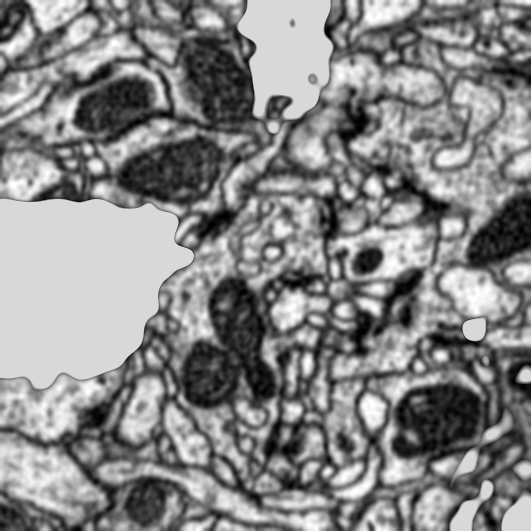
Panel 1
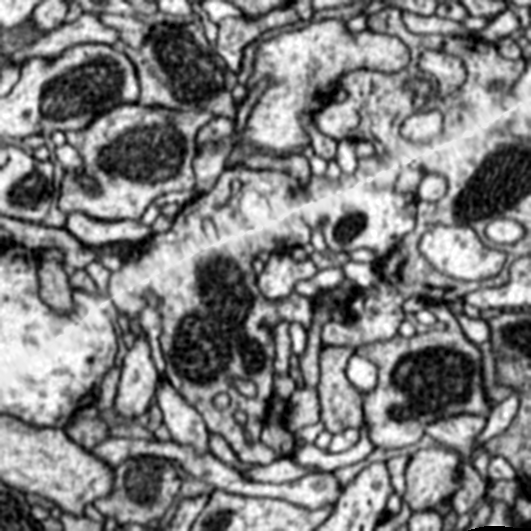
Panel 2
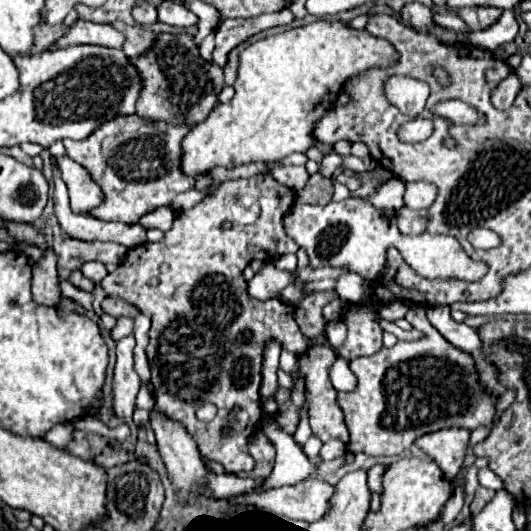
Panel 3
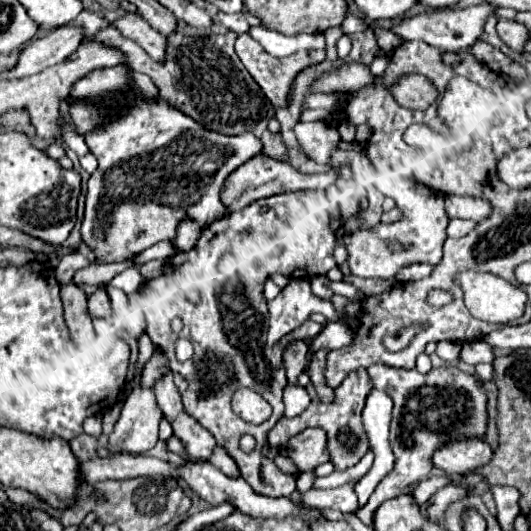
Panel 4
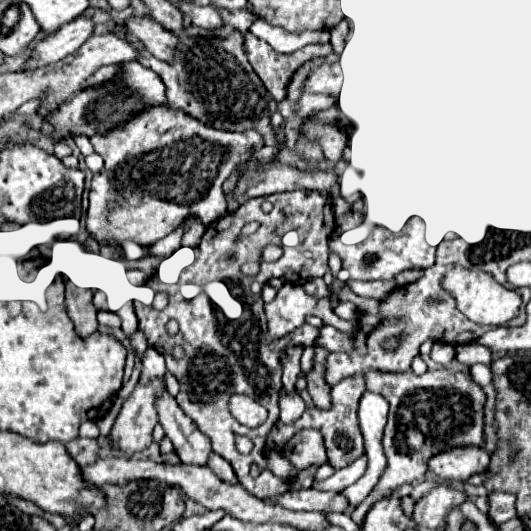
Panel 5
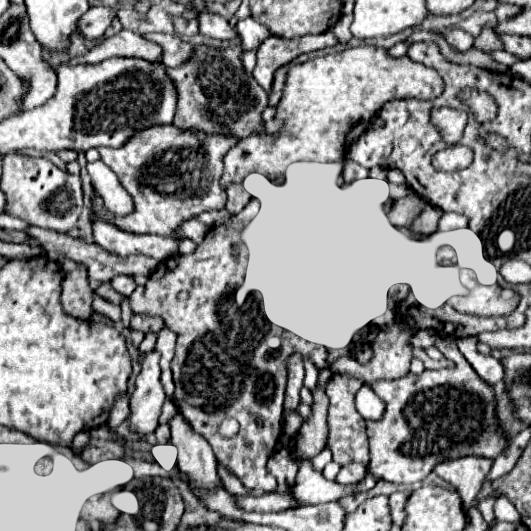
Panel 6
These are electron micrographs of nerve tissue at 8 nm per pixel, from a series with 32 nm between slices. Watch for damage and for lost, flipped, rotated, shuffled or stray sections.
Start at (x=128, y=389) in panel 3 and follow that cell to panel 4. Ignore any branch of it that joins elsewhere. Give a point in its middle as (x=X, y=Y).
(x=136, y=432)

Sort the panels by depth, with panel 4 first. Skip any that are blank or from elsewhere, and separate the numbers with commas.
4, 5, 1, 2, 6, 3

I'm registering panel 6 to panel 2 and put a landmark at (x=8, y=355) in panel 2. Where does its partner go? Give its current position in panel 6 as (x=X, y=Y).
(x=27, y=363)

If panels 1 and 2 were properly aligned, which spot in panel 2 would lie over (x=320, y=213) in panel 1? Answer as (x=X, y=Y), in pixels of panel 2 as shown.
(x=292, y=189)

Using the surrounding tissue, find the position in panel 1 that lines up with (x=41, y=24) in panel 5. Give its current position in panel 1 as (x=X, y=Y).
(x=41, y=24)

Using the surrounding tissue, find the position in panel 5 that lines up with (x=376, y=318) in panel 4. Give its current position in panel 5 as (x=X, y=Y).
(x=371, y=321)

